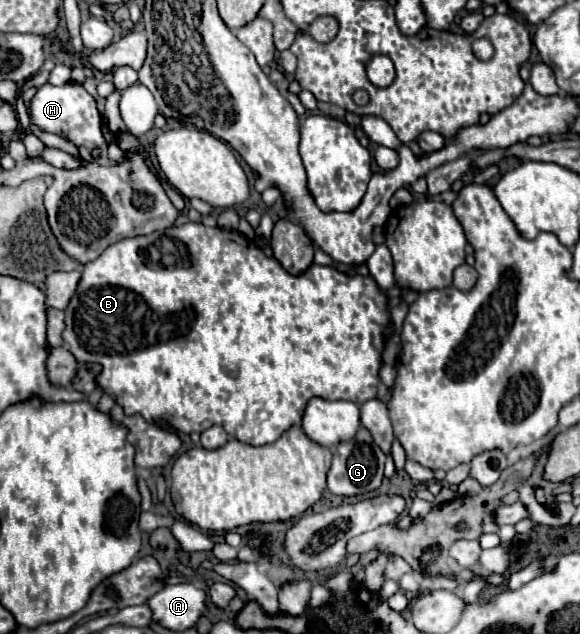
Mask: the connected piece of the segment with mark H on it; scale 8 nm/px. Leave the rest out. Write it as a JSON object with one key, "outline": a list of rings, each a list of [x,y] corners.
{"outline":[[[69,81],[61,87],[51,85],[51,83],[41,85],[29,101],[29,119],[41,131],[55,133],[55,135],[63,137],[65,141],[73,143],[75,147],[85,147],[87,151],[105,147],[105,137],[103,137],[101,127],[107,125],[107,117],[103,113],[99,113],[93,95],[87,93],[85,87],[79,83]]]}

